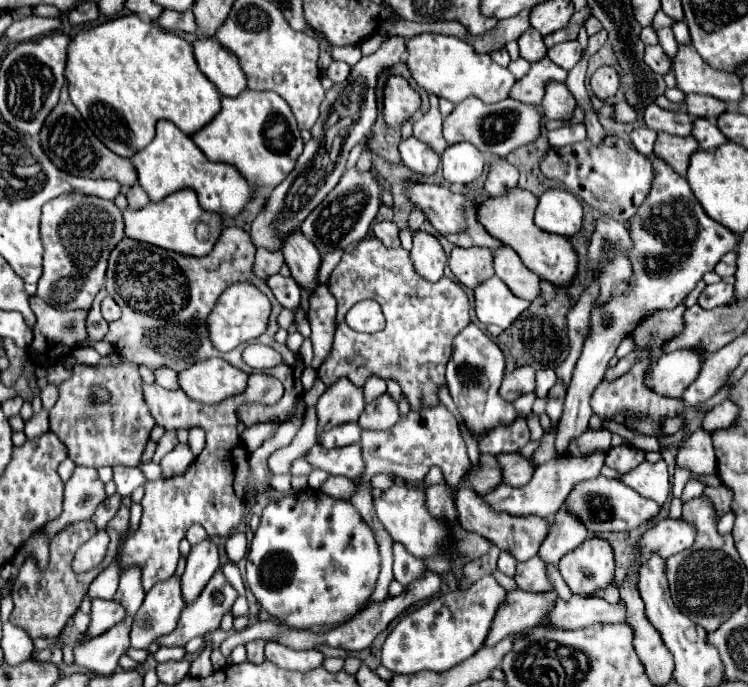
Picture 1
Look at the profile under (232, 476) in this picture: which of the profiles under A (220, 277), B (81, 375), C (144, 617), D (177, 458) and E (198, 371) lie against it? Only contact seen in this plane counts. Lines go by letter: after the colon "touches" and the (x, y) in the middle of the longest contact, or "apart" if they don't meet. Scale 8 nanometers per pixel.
A: touches (279, 381)
B: touches (147, 404)
C: touches (160, 581)
D: touches (182, 473)
E: touches (217, 402)

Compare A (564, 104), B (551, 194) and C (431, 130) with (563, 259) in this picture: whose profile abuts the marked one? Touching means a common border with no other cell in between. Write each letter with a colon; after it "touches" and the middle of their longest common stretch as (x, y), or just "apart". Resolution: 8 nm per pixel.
A: apart
B: touches (544, 229)
C: apart

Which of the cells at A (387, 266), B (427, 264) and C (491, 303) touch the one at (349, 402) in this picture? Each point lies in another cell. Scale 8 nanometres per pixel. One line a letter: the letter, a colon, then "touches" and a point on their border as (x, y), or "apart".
A: touches (348, 378)
B: apart
C: apart

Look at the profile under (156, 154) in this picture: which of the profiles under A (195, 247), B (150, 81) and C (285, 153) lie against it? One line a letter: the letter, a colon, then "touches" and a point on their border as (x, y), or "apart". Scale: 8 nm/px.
A: touches (196, 198)
B: touches (154, 133)
C: touches (222, 162)

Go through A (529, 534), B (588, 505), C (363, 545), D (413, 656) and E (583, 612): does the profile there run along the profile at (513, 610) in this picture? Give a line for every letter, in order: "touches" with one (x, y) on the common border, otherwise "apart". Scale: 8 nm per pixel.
A: apart
B: apart
C: apart
D: touches (494, 617)
E: touches (551, 608)

